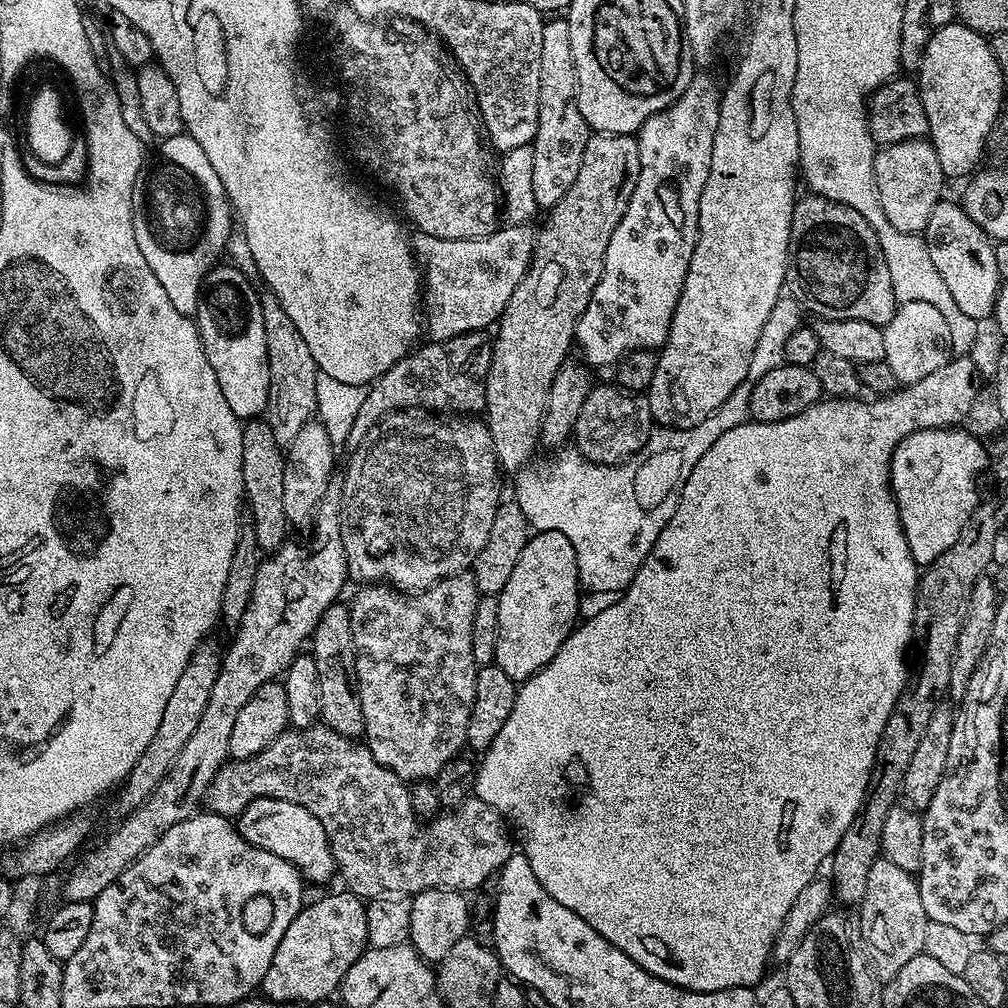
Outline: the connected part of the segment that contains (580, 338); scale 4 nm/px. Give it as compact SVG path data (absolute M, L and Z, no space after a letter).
M697 75L694 83L688 87L688 91L680 95L679 100L672 103L672 107L664 108L655 116L646 118L646 122L640 127L638 139L640 141L640 180L634 186L634 194L632 195L632 204L626 206L626 214L624 220L618 222L618 230L614 230L614 235L610 237L610 246L606 254L606 262L602 266L602 278L600 284L594 286L594 294L591 302L586 306L584 316L578 322L576 327L576 339L574 341L577 349L584 348L583 359L589 365L595 364L611 364L624 359L626 350L633 349L655 349L658 342L665 339L666 333L670 330L670 322L672 321L672 310L678 306L678 298L680 297L680 285L686 282L686 270L688 269L688 260L694 254L694 246L696 245L696 206L698 198L704 189L704 178L710 170L710 158L712 157L712 133L718 130L718 118L720 117L720 98L719 91L712 92L712 80L708 76Z

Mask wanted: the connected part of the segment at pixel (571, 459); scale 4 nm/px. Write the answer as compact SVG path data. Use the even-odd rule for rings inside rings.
M782 296L778 303L774 304L774 310L770 310L770 318L766 318L766 326L762 326L762 334L758 346L754 350L754 358L750 358L750 370L748 379L744 380L714 410L710 417L709 426L697 426L694 428L662 428L657 427L650 434L650 438L642 445L640 451L627 462L619 464L596 464L593 460L587 460L575 447L568 446L557 451L556 456L549 464L541 468L525 466L515 473L516 496L514 503L526 514L529 525L536 532L549 532L558 530L558 534L566 534L570 538L570 546L574 546L574 554L578 562L578 578L581 589L597 592L598 590L614 590L623 593L625 588L632 585L634 574L642 566L642 562L650 554L654 542L658 542L658 534L670 522L674 510L678 506L678 498L682 494L682 486L686 486L686 478L690 478L690 470L698 466L698 458L726 434L726 430L734 430L734 426L745 423L749 419L748 407L750 406L750 394L753 382L762 373L769 372L784 363L784 350L787 338L798 327L801 327L802 309L799 303L791 296Z

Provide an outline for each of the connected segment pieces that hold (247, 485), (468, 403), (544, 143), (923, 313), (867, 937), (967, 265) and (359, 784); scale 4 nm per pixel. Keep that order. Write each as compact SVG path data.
M253 418L244 424L242 434L242 482L244 483L244 500L246 512L250 515L250 523L254 526L254 534L258 538L258 546L265 553L271 554L285 543L290 525L286 518L286 510L282 510L282 474L286 452L274 440L274 433L267 419Z
M467 332L449 340L421 343L403 356L368 388L350 429L347 447L355 450L383 416L397 410L431 410L436 414L484 412L486 378L492 365L492 346L484 332Z
M552 18L542 30L538 130L531 142L534 150L534 202L538 202L541 210L551 210L564 197L566 190L574 186L589 135L588 123L576 110L576 71L574 50L570 50L570 26L567 19Z
M930 302L897 303L896 312L890 322L883 325L885 334L884 360L894 370L894 378L901 385L918 382L918 378L926 378L926 374L934 374L948 360L953 359L950 326L946 326L946 318L942 318L942 310L938 306L930 306Z
M876 860L874 866L870 866L866 894L858 905L858 911L860 939L877 977L890 978L898 974L898 970L902 970L910 958L923 953L929 919L922 906L919 879L913 873L894 866L894 862L889 860Z
M941 198L938 206L934 206L934 214L930 214L930 222L922 235L928 243L930 258L934 258L934 267L942 274L942 282L946 282L958 310L970 314L977 322L984 322L994 310L1002 279L998 274L998 261L994 259L994 244L957 201L955 204L948 199Z
M323 722L299 730L285 730L256 756L245 760L229 759L210 782L206 808L219 816L235 818L258 798L294 802L310 810L310 814L322 822L322 830L326 830L326 838L336 855L339 879L344 879L343 887L361 898L385 896L391 892L415 894L427 888L455 888L457 892L468 894L471 888L486 883L491 876L493 879L514 855L512 840L508 837L509 825L486 802L469 798L462 801L459 808L422 822L411 808L409 785L383 768L363 743L338 734Z

